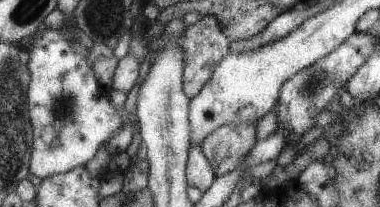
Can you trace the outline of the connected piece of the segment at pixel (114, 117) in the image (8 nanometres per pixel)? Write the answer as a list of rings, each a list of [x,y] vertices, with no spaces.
[[[41,25],[19,43],[26,52],[29,71],[25,92],[32,132],[29,174],[39,179],[83,166],[122,126],[121,114],[108,100],[108,94],[106,99],[102,97],[104,92],[100,90],[104,88],[94,77],[93,64],[74,52],[72,41],[61,29]]]

